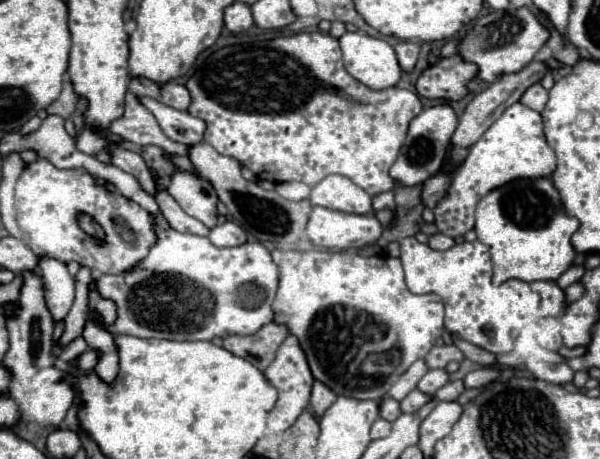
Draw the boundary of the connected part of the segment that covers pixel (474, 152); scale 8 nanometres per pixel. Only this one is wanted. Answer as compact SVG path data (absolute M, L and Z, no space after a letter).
M514 103L504 115L482 135L482 139L470 147L470 155L456 169L446 197L434 209L434 225L448 237L458 237L474 227L476 203L492 189L502 187L514 179L550 177L556 171L556 153L548 147L542 131L542 111L528 109L522 103Z

